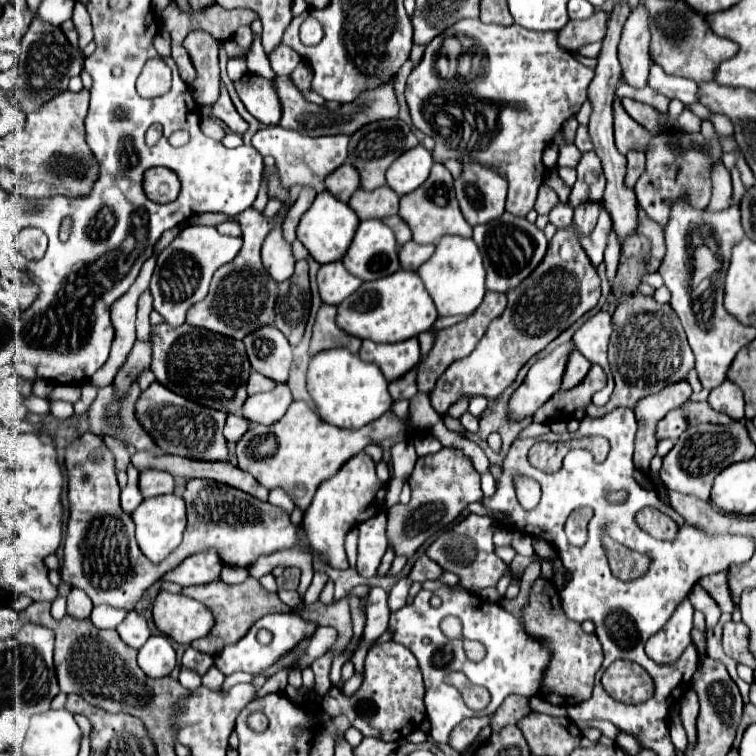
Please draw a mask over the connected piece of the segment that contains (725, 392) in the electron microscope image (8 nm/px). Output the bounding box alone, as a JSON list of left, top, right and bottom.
[709,379,743,421]

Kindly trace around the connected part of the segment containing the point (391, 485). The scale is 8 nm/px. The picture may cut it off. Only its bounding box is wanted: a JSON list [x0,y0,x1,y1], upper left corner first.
[385,479,407,509]

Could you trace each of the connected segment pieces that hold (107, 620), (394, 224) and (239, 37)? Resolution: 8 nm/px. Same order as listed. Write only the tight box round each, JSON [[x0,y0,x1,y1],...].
[[91,605,127,629],[383,215,411,245],[234,26,253,47]]

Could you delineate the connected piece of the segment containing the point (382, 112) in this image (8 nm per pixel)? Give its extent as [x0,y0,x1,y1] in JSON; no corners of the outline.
[275,77,399,137]

